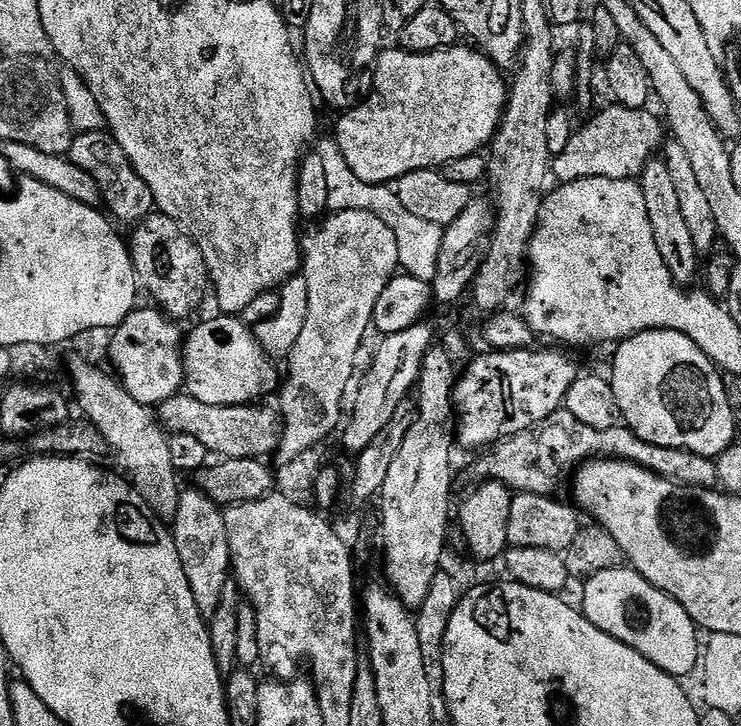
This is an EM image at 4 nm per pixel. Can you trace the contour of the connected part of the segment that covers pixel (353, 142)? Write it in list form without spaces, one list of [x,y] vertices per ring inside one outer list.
[[[399,46],[393,48],[385,47],[383,51],[377,55],[374,65],[374,73],[376,72],[376,81],[372,84],[372,93],[369,94],[368,100],[361,99],[355,106],[347,109],[343,113],[344,116],[336,124],[336,133],[334,139],[336,145],[342,150],[342,154],[346,154],[346,163],[349,164],[350,170],[354,170],[354,174],[358,174],[358,178],[362,178],[362,182],[370,182],[371,184],[387,184],[401,180],[406,174],[410,174],[414,170],[422,170],[423,168],[431,168],[433,170],[443,169],[445,164],[454,162],[454,158],[466,158],[467,156],[475,156],[481,150],[480,147],[491,145],[492,139],[496,137],[496,132],[500,128],[500,119],[504,117],[504,107],[508,105],[508,94],[510,91],[506,80],[503,80],[501,69],[497,68],[483,51],[477,50],[475,47],[460,48],[461,46],[453,46],[451,48],[441,48],[438,52],[405,52]]]

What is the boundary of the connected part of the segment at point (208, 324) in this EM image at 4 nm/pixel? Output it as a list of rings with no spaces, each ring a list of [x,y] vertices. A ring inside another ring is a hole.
[[[216,314],[213,320],[204,320],[192,333],[187,333],[182,344],[184,354],[184,383],[187,395],[206,402],[206,406],[234,406],[251,404],[261,399],[263,392],[277,387],[278,376],[272,369],[273,361],[264,353],[264,348],[256,341],[255,331],[243,324],[243,319],[232,314]]]

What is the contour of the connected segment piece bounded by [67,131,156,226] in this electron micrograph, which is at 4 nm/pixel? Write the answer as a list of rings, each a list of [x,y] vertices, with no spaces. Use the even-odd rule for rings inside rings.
[[[107,131],[79,133],[73,139],[67,157],[74,162],[74,166],[82,166],[82,170],[86,170],[86,174],[92,175],[94,182],[98,182],[104,195],[103,203],[106,208],[108,204],[107,211],[117,221],[125,220],[128,226],[135,226],[141,220],[153,215],[156,200],[152,197],[150,186],[146,186],[138,170],[134,170],[130,158],[126,158],[122,146],[118,146],[116,139]]]

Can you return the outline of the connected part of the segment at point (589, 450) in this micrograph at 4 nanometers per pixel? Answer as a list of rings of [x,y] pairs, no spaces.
[[[567,410],[550,414],[542,418],[542,422],[518,434],[497,440],[487,451],[477,456],[480,457],[473,462],[472,469],[468,472],[472,482],[497,480],[516,494],[529,492],[539,496],[552,496],[559,493],[556,491],[567,480],[569,483],[570,477],[581,464],[597,458],[630,460],[633,464],[640,464],[676,484],[689,484],[691,488],[711,488],[716,484],[715,459],[699,456],[685,448],[654,446],[654,442],[646,442],[635,436],[627,426],[594,430],[594,426],[578,422],[578,418],[574,418],[574,414]]]

